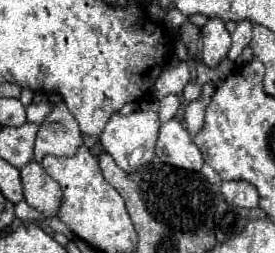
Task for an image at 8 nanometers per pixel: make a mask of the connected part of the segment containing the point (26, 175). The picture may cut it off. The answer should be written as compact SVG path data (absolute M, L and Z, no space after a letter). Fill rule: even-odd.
M32 161L20 169L24 201L42 211L44 215L56 215L62 199L60 185L40 167L38 161Z

